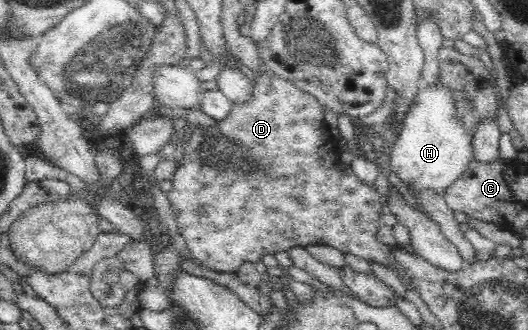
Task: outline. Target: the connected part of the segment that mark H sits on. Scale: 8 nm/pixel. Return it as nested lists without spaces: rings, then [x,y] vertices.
[[[434,88],[417,94],[403,120],[403,127],[388,154],[389,168],[404,182],[416,200],[420,191],[426,189],[443,196],[443,192],[467,169],[472,160],[472,138],[456,119],[452,94],[442,94],[444,88]]]

